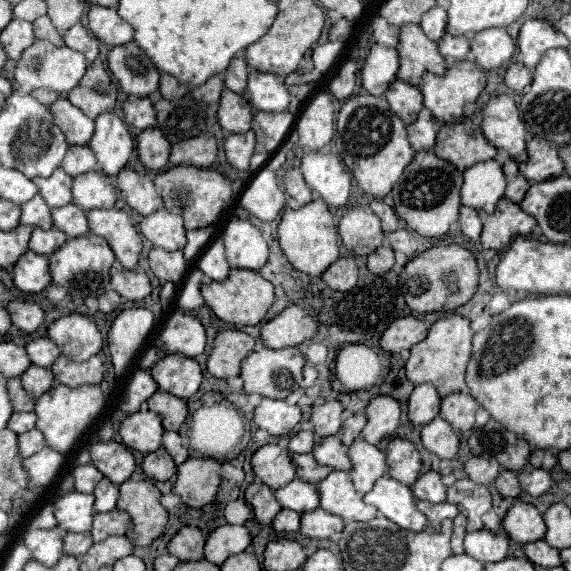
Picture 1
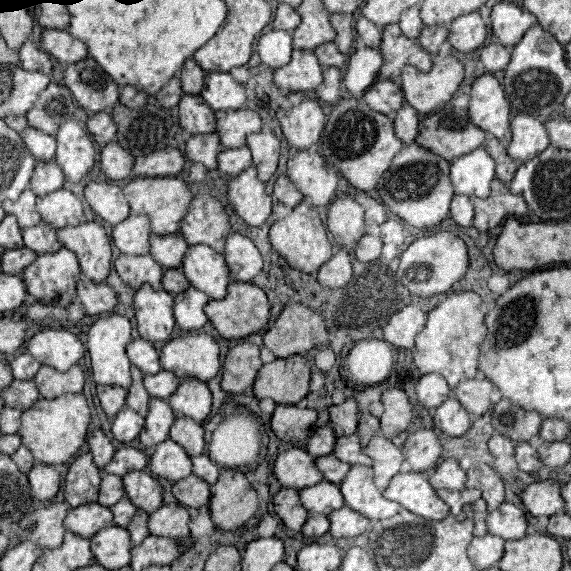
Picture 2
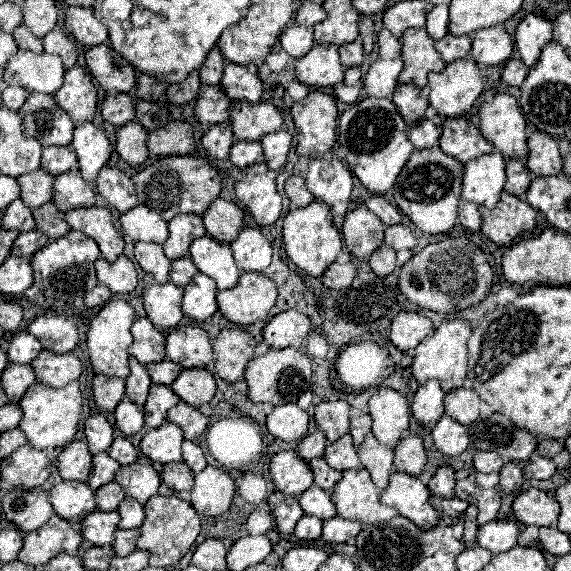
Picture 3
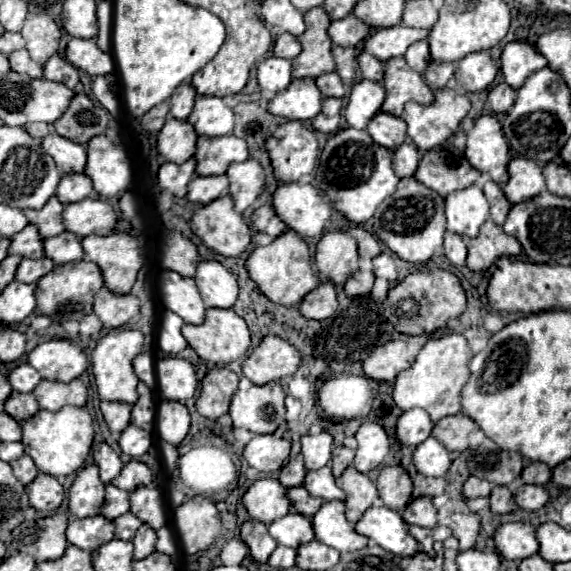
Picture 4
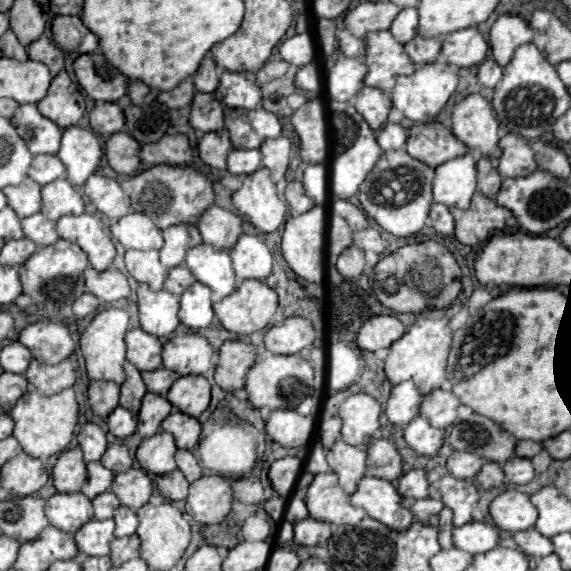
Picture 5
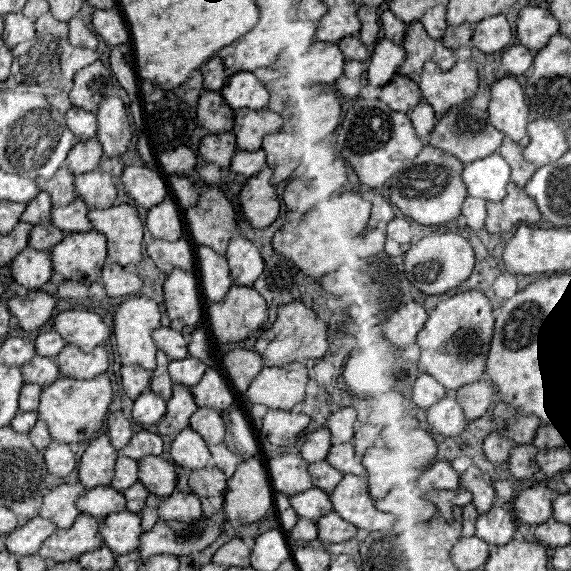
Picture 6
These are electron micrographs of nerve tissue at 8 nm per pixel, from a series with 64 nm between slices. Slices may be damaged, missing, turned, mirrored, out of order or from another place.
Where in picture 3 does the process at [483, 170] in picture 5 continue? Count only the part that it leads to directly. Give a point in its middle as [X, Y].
[518, 180]

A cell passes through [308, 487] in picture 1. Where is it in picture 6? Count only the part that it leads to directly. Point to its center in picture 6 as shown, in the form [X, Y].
[313, 504]

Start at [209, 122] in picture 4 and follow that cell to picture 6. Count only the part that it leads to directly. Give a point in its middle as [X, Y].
[244, 92]

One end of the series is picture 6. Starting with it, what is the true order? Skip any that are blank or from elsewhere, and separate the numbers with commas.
6, 2, 4, 1, 5, 3

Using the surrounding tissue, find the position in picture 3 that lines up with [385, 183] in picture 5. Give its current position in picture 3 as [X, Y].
[418, 179]

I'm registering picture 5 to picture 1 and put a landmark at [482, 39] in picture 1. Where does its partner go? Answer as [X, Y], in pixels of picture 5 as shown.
[455, 38]

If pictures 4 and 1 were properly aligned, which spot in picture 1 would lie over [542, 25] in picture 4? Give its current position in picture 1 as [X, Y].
[563, 5]

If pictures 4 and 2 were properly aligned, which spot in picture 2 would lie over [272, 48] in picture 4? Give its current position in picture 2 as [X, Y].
[270, 21]

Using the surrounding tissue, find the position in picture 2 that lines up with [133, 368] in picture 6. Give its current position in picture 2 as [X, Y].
[109, 385]

